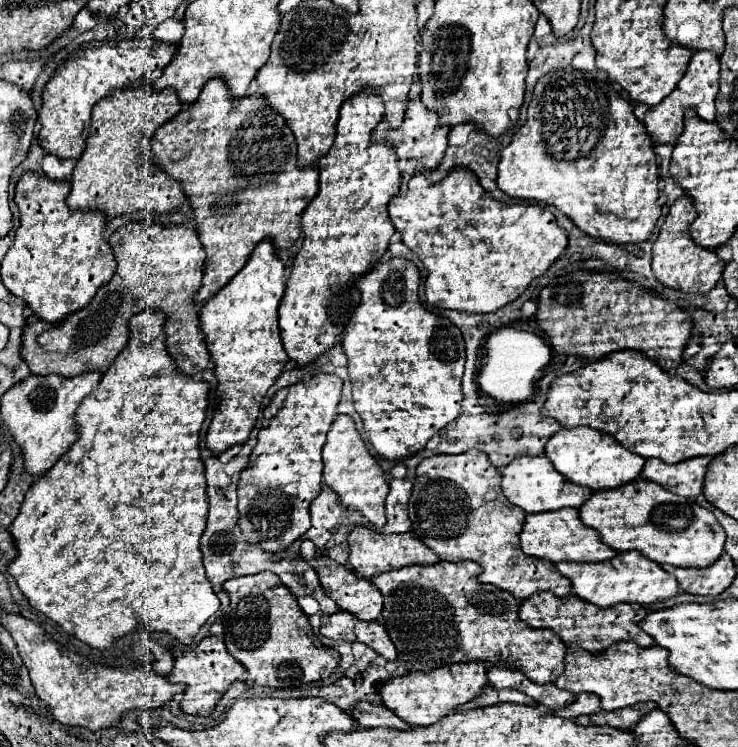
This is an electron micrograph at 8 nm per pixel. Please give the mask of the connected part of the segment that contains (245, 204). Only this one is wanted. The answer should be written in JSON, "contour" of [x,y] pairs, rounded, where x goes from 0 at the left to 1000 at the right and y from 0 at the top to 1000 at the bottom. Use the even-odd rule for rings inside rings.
{"contour":[[[287,106],[276,114],[271,130],[266,138],[249,143],[236,159],[230,159],[228,165],[222,165],[220,170],[214,170],[214,175],[206,181],[198,202],[195,202],[211,224],[217,224],[228,237],[233,237],[236,242],[241,242],[247,248],[247,256],[252,258],[252,269],[257,272],[257,280],[260,280],[260,288],[263,288],[263,299],[266,299],[266,312],[268,312],[268,320],[279,336],[279,349],[276,349],[276,371],[274,371],[274,384],[268,387],[263,403],[266,406],[276,406],[282,403],[287,395],[293,395],[336,349],[341,333],[347,331],[350,323],[355,320],[366,320],[371,333],[382,336],[382,333],[396,333],[401,328],[401,323],[407,320],[409,315],[409,307],[407,307],[407,285],[412,282],[415,272],[423,269],[423,264],[428,261],[431,256],[431,226],[428,221],[420,221],[420,224],[404,224],[401,221],[401,189],[398,189],[398,181],[393,175],[393,170],[385,165],[385,157],[374,154],[363,138],[358,138],[358,133],[352,127],[339,127],[339,130],[328,130],[328,133],[314,133],[309,127],[309,119],[304,116],[304,111],[298,111],[298,106]]]}

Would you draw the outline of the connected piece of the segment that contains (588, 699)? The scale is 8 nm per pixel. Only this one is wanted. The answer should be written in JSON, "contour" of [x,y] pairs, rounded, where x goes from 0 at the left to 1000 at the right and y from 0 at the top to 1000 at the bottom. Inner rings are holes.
{"contour":[[[786,928],[786,930],[780,930],[775,946],[759,949],[759,952],[751,952],[751,954],[759,957],[759,960],[767,960],[767,963],[778,963],[778,960],[783,960],[783,957],[802,957],[802,954],[808,954],[808,952],[816,952],[813,941],[816,941],[816,938],[813,938],[810,930]]]}

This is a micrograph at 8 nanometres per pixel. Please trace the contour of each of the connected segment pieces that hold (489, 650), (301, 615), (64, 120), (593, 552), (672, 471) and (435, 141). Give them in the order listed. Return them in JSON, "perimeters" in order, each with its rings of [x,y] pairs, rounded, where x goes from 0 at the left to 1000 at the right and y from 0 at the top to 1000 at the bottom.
{"perimeters":[[[[593,751],[591,756],[556,756],[556,759],[545,759],[545,762],[534,762],[518,770],[509,770],[504,775],[504,780],[515,788],[515,794],[520,797],[520,815],[518,815],[518,826],[512,829],[515,834],[520,834],[531,861],[539,869],[539,882],[545,882],[556,898],[583,898],[591,896],[596,890],[610,890],[610,888],[623,888],[623,885],[661,885],[664,890],[688,890],[705,901],[710,901],[715,909],[721,909],[729,917],[740,917],[740,914],[751,914],[762,898],[764,898],[764,877],[767,877],[767,863],[759,858],[759,853],[745,845],[745,842],[721,842],[715,839],[705,826],[702,826],[702,813],[705,805],[696,802],[688,791],[680,791],[669,783],[656,783],[648,778],[648,770],[653,767],[653,759],[642,751],[623,751],[623,754],[604,754],[604,751]]],[[[360,764],[309,775],[304,788],[312,797],[309,818],[301,823],[304,858],[312,877],[333,893],[336,920],[407,920],[412,914],[442,909],[455,898],[461,874],[431,858],[417,823],[404,813],[401,799],[377,775],[377,770]]],[[[144,52],[144,55],[122,55],[114,68],[103,68],[65,108],[57,124],[57,143],[51,149],[51,162],[57,167],[51,178],[54,197],[76,207],[79,213],[108,213],[119,170],[125,143],[149,127],[157,119],[171,119],[203,100],[209,92],[220,95],[238,68],[233,58],[214,58],[209,52]]],[[[759,681],[759,684],[732,687],[732,689],[713,689],[713,697],[705,714],[705,732],[713,743],[743,748],[748,754],[759,754],[759,751],[818,754],[835,743],[835,738],[813,727],[813,716],[808,716],[808,711],[786,700],[783,681]]],[[[938,612],[916,622],[905,622],[894,614],[875,614],[870,639],[886,647],[894,647],[900,655],[916,663],[943,665],[951,660],[959,617],[962,617],[959,612]]],[[[561,133],[550,146],[547,165],[526,181],[526,191],[539,213],[566,213],[585,229],[602,210],[607,175],[607,170],[591,170],[591,151],[572,143],[569,133]]]]}

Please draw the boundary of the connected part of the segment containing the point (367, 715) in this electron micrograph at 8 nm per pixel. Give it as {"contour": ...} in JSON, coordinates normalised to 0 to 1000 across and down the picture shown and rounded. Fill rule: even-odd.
{"contour":[[[482,941],[482,946],[477,949],[477,960],[485,965],[488,973],[496,973],[496,976],[507,976],[507,973],[531,973],[531,976],[542,976],[542,979],[558,976],[558,971],[547,968],[523,944]]]}

